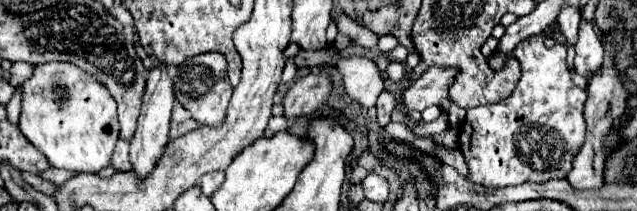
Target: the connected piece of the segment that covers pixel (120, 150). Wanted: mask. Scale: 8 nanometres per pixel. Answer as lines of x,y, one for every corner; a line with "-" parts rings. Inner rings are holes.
118,141
116,143
116,149
112,153
112,159
110,159
110,165
116,169
116,171
130,171
130,159
128,159
128,143
126,141

